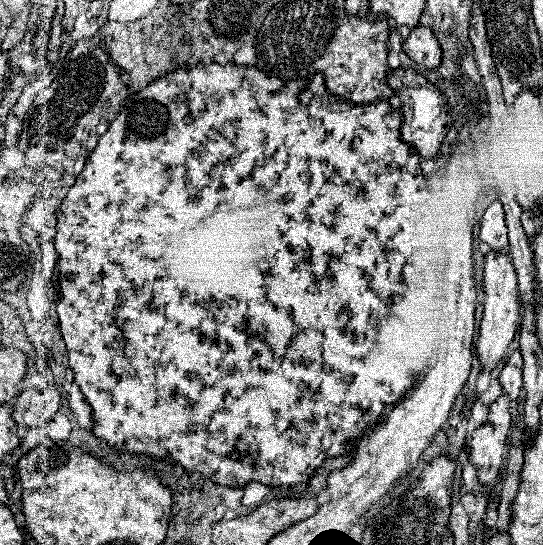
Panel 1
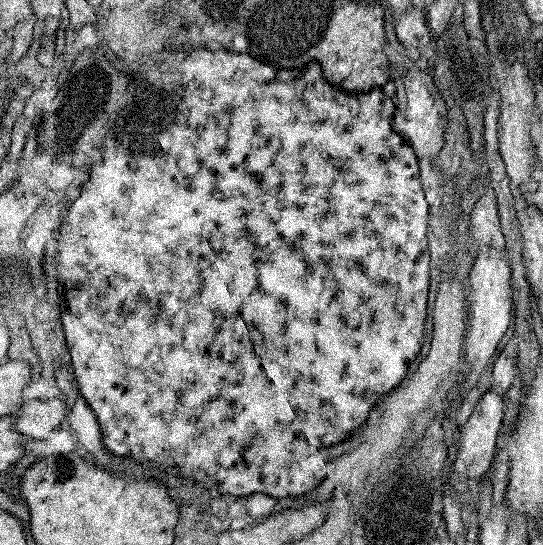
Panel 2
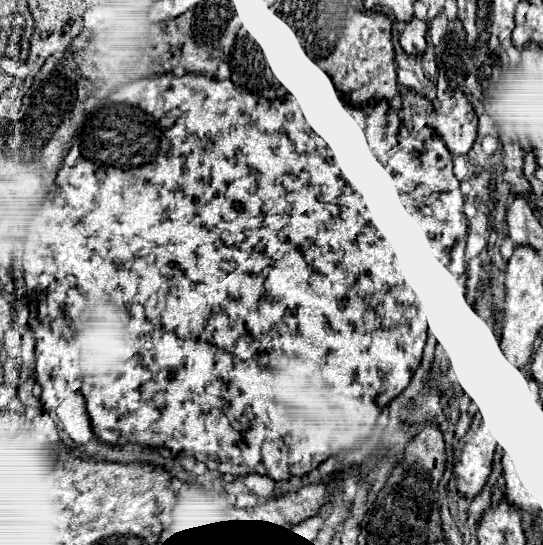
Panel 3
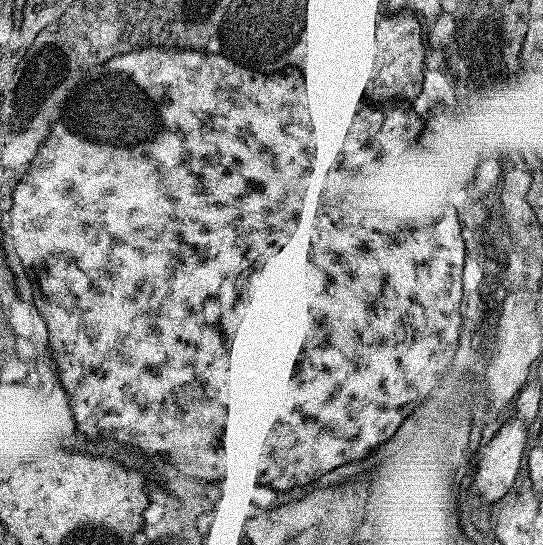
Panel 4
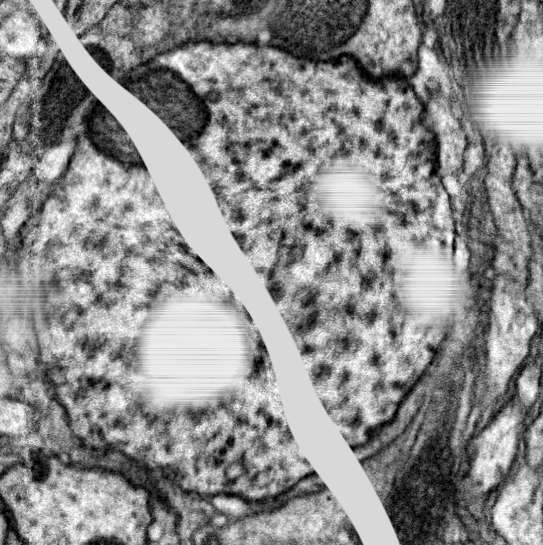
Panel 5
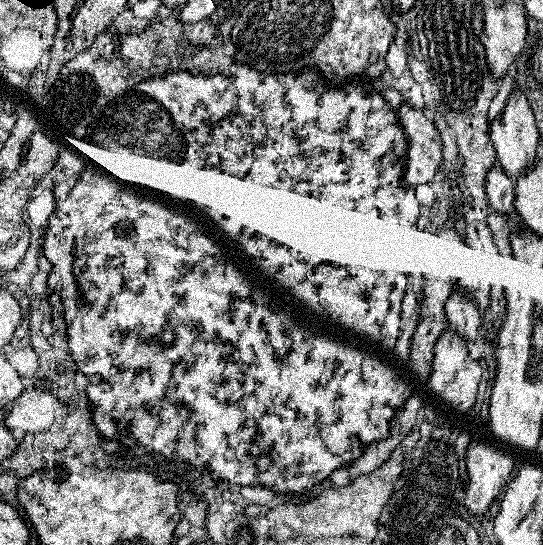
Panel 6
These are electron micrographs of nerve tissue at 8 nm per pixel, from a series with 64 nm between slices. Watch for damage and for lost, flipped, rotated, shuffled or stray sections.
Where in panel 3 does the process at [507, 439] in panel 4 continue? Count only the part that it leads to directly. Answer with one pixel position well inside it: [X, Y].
[473, 462]

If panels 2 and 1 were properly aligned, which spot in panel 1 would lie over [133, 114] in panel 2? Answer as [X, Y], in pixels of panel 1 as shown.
[127, 103]

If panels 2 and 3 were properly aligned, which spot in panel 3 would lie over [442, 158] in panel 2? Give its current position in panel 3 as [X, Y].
[474, 150]

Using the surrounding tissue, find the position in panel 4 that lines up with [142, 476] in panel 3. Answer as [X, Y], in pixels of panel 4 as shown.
[118, 474]

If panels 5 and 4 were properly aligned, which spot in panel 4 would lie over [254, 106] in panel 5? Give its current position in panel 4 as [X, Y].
[209, 116]

